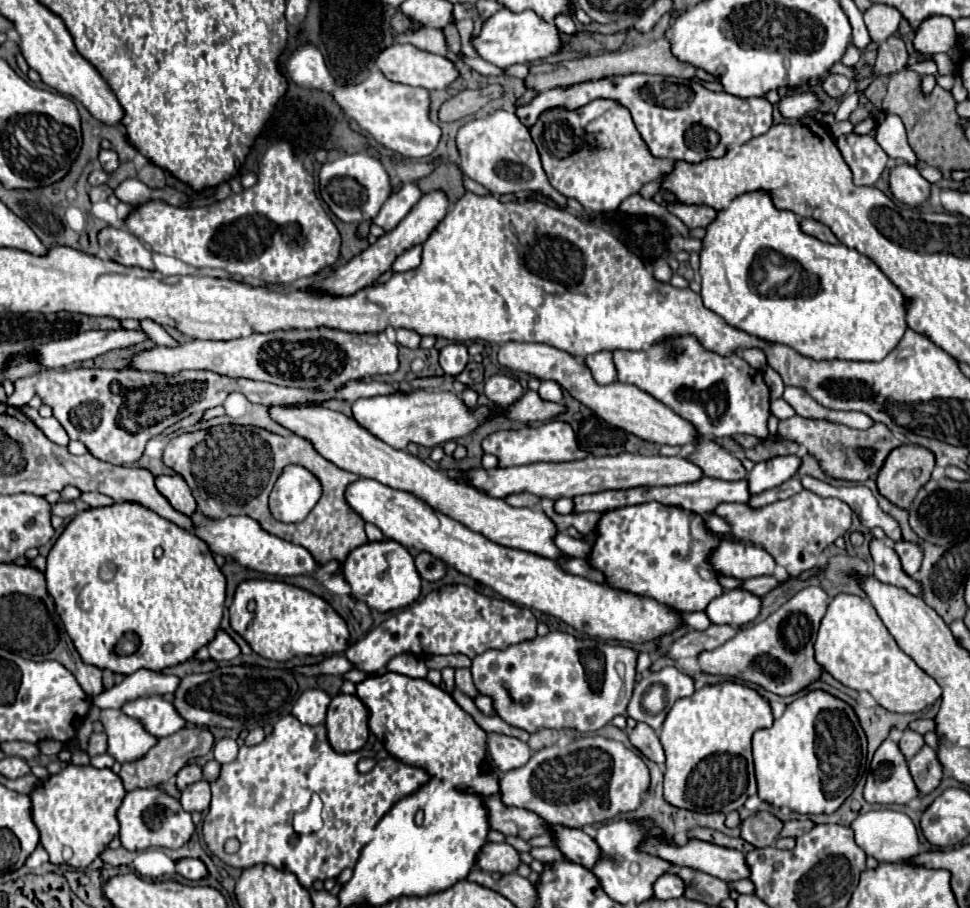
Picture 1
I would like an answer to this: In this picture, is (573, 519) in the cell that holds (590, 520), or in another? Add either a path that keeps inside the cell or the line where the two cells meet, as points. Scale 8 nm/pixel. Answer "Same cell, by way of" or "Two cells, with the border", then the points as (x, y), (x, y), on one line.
Same cell, by way of (584, 527)

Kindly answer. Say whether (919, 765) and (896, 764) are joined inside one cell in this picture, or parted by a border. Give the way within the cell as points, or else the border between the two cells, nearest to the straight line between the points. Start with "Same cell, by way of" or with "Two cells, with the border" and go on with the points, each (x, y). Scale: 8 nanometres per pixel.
Two cells, with the border (908, 761), (908, 770), (921, 795)

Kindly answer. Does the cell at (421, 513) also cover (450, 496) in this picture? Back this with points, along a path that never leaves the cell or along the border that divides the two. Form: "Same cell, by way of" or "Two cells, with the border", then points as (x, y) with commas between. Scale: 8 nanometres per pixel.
Two cells, with the border (378, 480), (378, 482), (386, 484), (386, 486), (415, 494), (426, 504), (432, 506), (432, 508), (461, 522), (470, 530), (483, 534), (486, 538)

